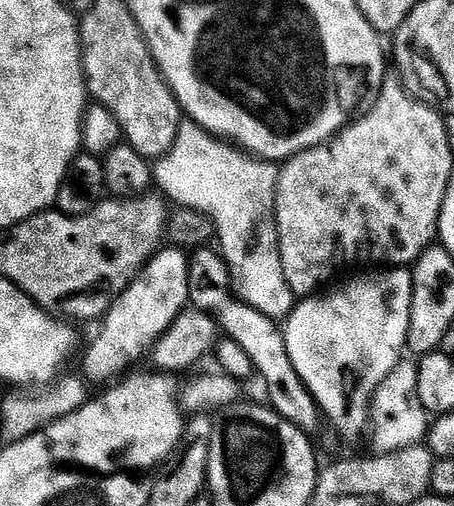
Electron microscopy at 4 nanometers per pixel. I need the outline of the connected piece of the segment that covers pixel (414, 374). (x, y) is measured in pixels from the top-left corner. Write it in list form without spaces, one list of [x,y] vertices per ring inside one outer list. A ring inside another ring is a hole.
[[[402,361],[395,365],[392,373],[379,385],[373,394],[371,408],[372,450],[377,453],[402,451],[408,447],[418,446],[426,438],[431,426],[430,412],[426,411],[423,401],[419,401],[419,373],[417,363]]]

